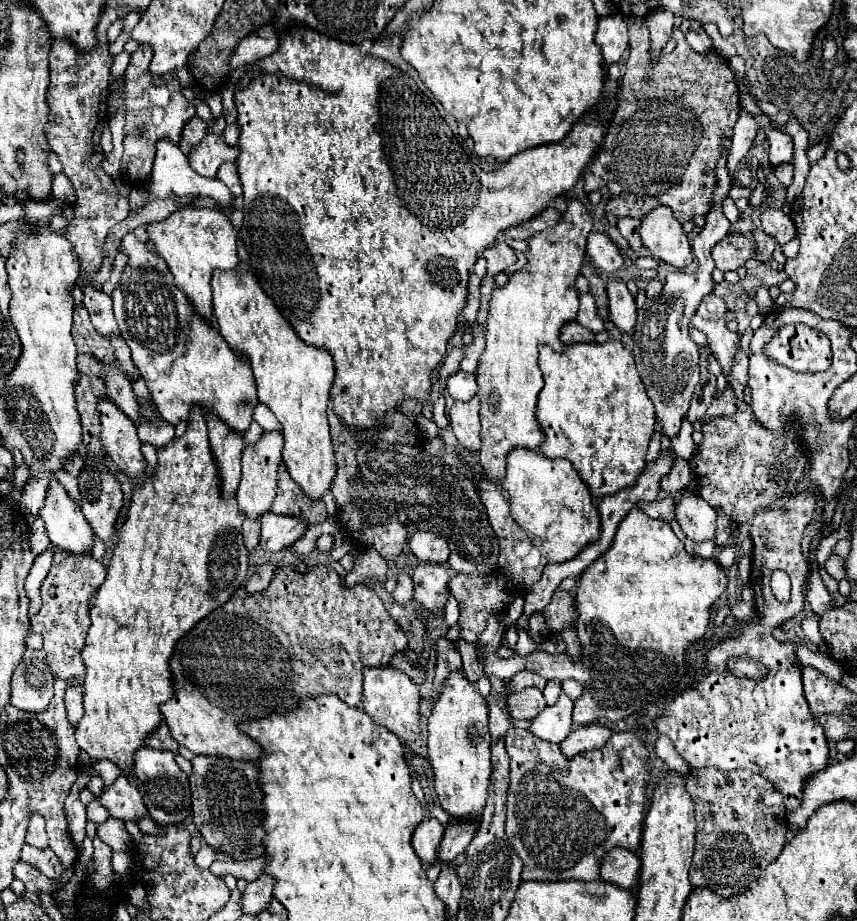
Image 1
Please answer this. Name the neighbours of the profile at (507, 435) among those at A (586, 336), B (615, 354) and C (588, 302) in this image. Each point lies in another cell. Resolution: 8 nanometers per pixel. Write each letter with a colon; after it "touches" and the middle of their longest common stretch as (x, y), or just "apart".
A: touches (560, 332)
B: touches (542, 387)
C: touches (578, 306)

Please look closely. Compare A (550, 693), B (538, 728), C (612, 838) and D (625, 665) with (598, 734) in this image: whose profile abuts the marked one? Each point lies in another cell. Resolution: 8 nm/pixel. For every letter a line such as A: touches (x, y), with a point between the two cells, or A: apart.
A: apart
B: touches (567, 735)
C: touches (583, 750)
D: touches (585, 724)

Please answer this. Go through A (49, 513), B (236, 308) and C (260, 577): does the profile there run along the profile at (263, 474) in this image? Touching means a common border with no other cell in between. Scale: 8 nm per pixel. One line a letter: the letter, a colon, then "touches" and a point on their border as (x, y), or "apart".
A: apart
B: touches (282, 447)
C: apart

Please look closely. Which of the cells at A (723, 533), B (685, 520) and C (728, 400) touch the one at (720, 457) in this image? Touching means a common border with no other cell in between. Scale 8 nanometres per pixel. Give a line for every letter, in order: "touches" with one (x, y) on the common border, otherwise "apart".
A: touches (726, 515)
B: touches (706, 501)
C: touches (737, 405)

